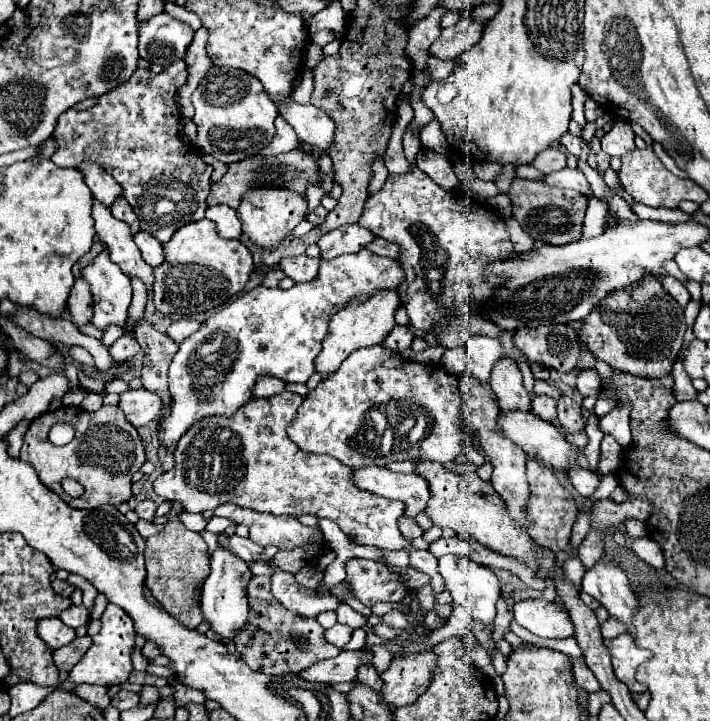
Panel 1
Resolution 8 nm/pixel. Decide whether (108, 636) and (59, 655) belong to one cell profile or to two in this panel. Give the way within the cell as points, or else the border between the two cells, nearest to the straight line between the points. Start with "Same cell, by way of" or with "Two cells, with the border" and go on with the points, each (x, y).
Two cells, with the border (69, 671), (72, 671), (73, 667), (82, 659), (86, 650), (91, 646), (92, 638)

